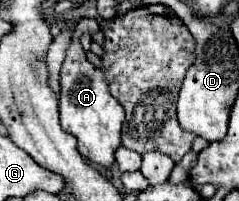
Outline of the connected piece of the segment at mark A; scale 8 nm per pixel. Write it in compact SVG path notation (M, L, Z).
M83 17L75 25L69 47L65 51L65 61L61 65L59 111L61 111L61 127L77 137L79 153L93 163L109 167L115 161L113 157L115 149L121 145L121 125L125 121L125 113L123 113L123 105L107 91L109 83L103 71L87 61L87 55L81 47L81 37L87 33L93 35L99 29L101 29L99 21L93 17Z

